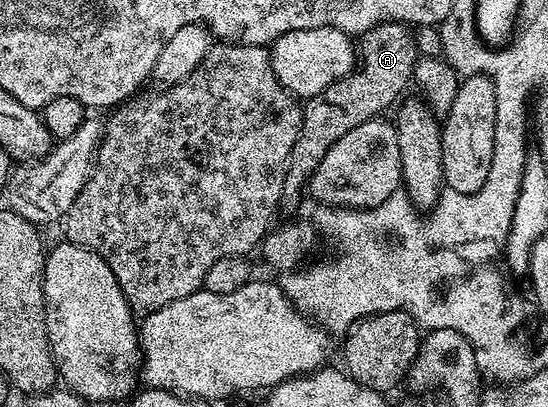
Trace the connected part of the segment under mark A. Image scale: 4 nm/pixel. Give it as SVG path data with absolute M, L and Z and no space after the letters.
M380 23L360 36L359 65L354 66L353 72L347 77L327 85L323 93L311 97L304 104L299 137L291 149L281 194L286 208L295 206L301 195L303 199L309 179L315 169L319 169L319 161L327 157L327 149L331 149L331 145L335 145L343 133L351 133L355 125L378 118L406 94L405 86L413 83L413 70L418 58L414 32L404 23Z

